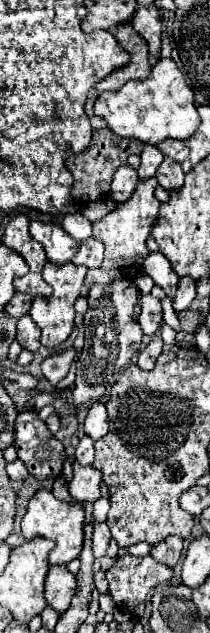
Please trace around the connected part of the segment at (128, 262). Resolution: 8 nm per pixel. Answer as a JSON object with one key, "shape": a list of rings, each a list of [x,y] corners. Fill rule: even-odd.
{"shape":[[[151,177],[147,181],[139,181],[135,193],[125,203],[119,203],[115,211],[105,215],[101,221],[93,223],[93,237],[99,239],[105,245],[105,261],[99,269],[87,271],[85,278],[87,287],[91,287],[91,285],[111,285],[117,279],[135,279],[141,273],[143,259],[149,255],[149,249],[147,249],[145,241],[151,233],[151,225],[157,219],[159,207],[161,207],[161,203],[153,195],[155,187],[157,187],[155,177]]]}

